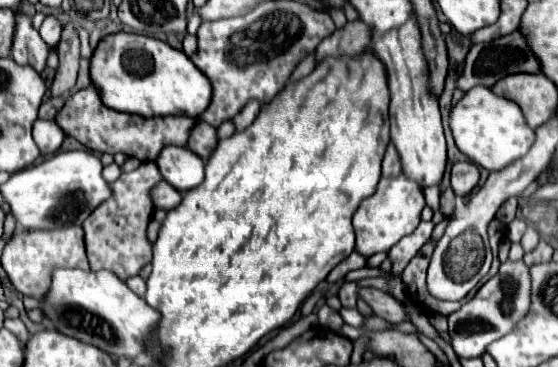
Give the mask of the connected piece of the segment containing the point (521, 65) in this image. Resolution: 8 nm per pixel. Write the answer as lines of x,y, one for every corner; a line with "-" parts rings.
520,30
496,38
492,42
474,44
466,56
466,66
458,80
458,88
462,88
464,92
474,88
476,84
490,88
504,74
514,74
514,72
540,72
540,64
536,62
536,58
532,58
532,52
528,50
528,42
524,42
524,34
520,34

